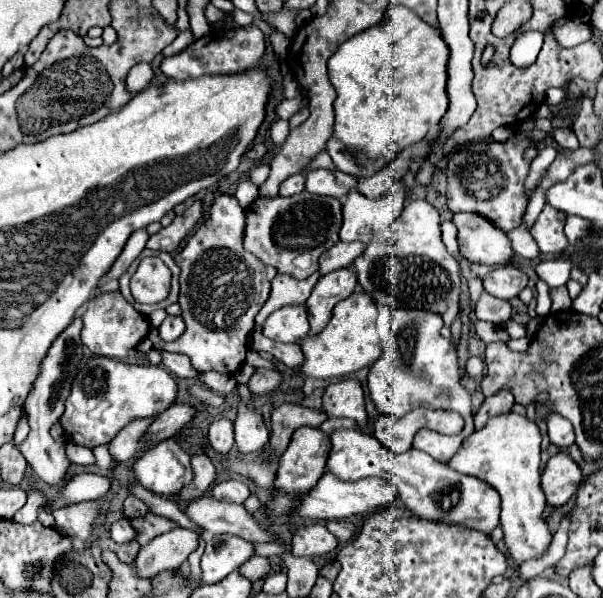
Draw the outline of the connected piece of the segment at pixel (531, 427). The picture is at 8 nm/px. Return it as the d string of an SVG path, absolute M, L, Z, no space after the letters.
M507 413L501 417L491 419L491 423L487 423L487 427L483 427L481 431L473 431L459 447L457 455L451 457L447 461L447 465L451 469L455 469L457 473L463 475L471 475L477 479L483 479L485 483L489 483L491 487L497 489L497 493L503 499L503 513L501 513L501 529L505 533L505 547L509 557L513 559L513 563L519 567L521 563L529 561L529 559L539 559L547 547L551 545L553 533L549 529L549 525L543 519L543 511L545 511L545 497L543 491L539 487L539 453L541 453L541 433L535 421L529 421L527 417L519 415L519 413Z

